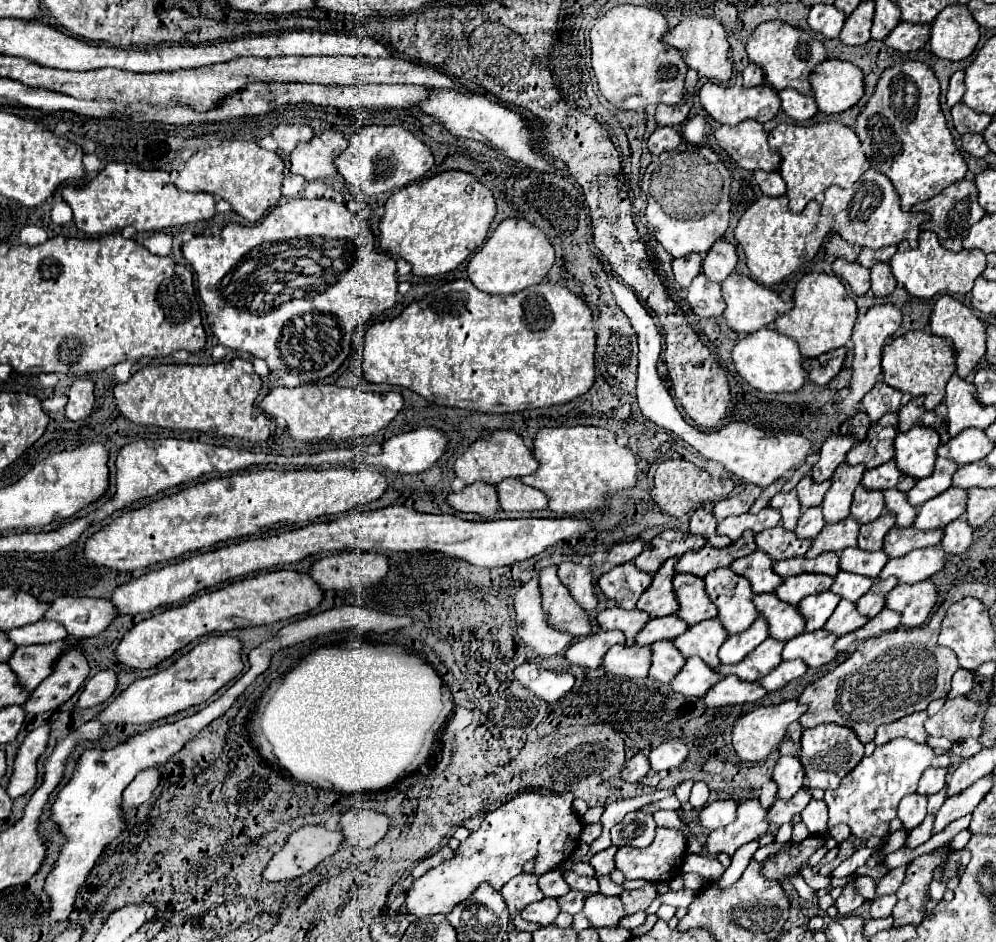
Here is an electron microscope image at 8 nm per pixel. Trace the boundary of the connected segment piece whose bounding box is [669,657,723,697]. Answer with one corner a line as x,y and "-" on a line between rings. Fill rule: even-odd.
689,657
669,685
675,693
683,693
685,697
703,697
721,679
723,677
713,673
699,657

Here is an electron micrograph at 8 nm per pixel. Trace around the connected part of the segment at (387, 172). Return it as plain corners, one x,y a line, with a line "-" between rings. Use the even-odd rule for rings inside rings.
367,125
349,137
347,149
335,157
339,175
365,195
379,195
401,189
433,167
433,155
413,133
397,125

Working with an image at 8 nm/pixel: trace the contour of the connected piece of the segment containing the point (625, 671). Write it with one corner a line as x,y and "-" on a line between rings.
613,645
605,657
601,667
613,675
637,679
637,677
647,677
649,669
649,647
641,645

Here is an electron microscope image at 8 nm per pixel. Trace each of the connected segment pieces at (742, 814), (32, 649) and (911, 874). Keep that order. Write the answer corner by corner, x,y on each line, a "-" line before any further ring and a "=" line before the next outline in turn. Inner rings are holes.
743,801
737,807
737,817
733,823
715,829
707,835
707,843
705,843
707,855
719,855
723,851
733,855
741,845
763,837
769,829
765,821
765,813
767,809
763,809
759,801
=
65,641
49,643
49,645
27,645
17,647
9,657
7,665
17,675
17,681
23,689
33,691
49,673
61,651
65,649
=
943,845
927,855
921,855
909,863
905,879
897,891
897,905
893,909
895,925
919,925
927,911
925,905
929,901
929,885
933,879
933,869
949,857
949,847

